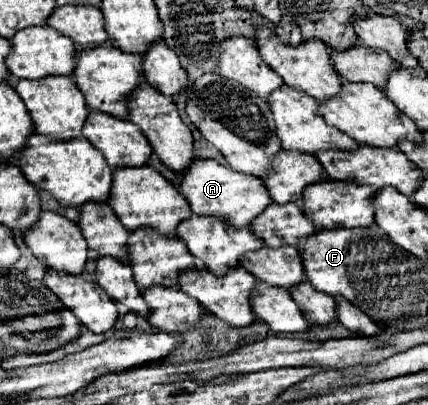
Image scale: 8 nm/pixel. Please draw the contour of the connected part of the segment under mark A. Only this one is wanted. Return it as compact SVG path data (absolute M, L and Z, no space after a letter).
M195 159L191 163L191 169L187 169L183 181L181 181L181 193L193 205L195 215L213 215L235 229L249 227L251 221L265 211L265 207L271 203L269 191L263 185L263 181L255 175L245 175L239 171L233 171L229 167L219 165L213 159Z

